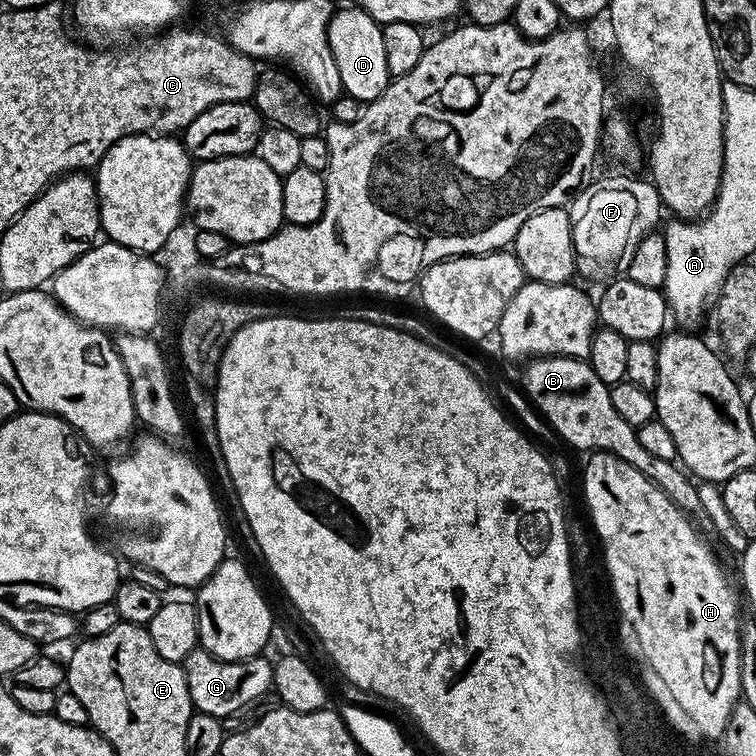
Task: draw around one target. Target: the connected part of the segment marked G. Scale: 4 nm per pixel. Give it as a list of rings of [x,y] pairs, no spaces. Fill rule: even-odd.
[[[199,646],[190,650],[190,654],[186,654],[182,662],[182,667],[186,674],[186,686],[190,690],[193,709],[202,714],[223,718],[263,701],[263,696],[273,691],[274,664],[266,657],[267,655],[261,654],[251,656],[249,660],[220,660]]]

